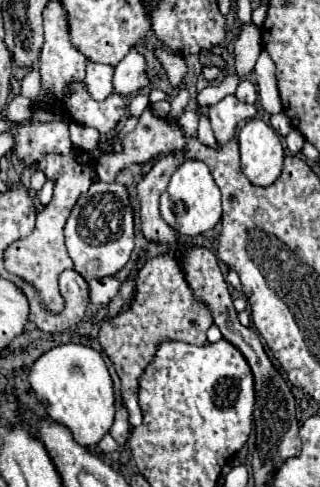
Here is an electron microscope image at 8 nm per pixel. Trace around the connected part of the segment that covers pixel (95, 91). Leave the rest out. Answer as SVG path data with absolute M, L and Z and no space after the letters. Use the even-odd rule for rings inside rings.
M95 62L87 64L85 84L89 88L89 94L95 100L105 100L113 92L111 80L113 80L113 66L109 66L109 64L95 64Z

